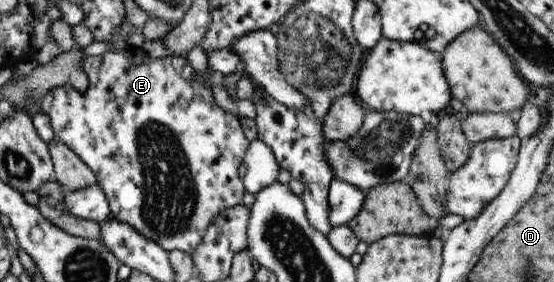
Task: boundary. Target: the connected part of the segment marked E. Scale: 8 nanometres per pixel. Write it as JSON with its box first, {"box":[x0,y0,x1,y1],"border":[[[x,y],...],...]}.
{"box":[40,49,250,255],"border":[[[128,49],[121,52],[107,51],[101,55],[87,55],[82,64],[83,70],[87,74],[88,87],[84,90],[77,90],[71,83],[65,83],[63,86],[47,91],[41,100],[40,112],[49,116],[56,138],[71,148],[95,173],[98,186],[109,202],[112,217],[129,224],[141,236],[156,242],[163,250],[182,250],[189,252],[190,255],[193,254],[197,244],[201,244],[201,240],[209,228],[209,222],[213,222],[213,218],[217,218],[225,210],[229,210],[237,204],[243,204],[246,191],[239,170],[250,140],[243,132],[240,117],[223,110],[215,103],[211,88],[205,82],[201,82],[199,72],[191,67],[186,58],[169,56],[161,59],[149,58],[141,51]]]}

